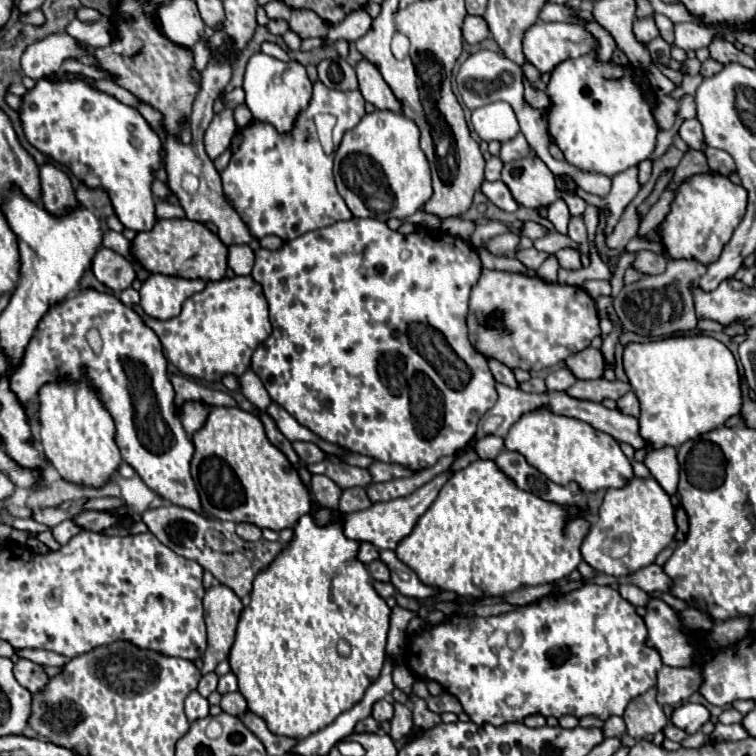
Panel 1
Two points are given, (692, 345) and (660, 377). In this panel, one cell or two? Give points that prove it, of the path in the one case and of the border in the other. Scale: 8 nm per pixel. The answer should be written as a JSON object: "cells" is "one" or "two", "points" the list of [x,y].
{"cells":"one","points":[[670,357]]}

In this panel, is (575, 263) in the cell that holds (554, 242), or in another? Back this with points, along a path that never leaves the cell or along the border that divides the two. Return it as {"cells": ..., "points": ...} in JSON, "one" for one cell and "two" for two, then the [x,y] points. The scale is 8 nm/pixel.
{"cells":"two","points":[[555,255],[558,251],[560,251],[560,249],[564,249],[564,247],[574,247],[575,249],[580,250]]}

